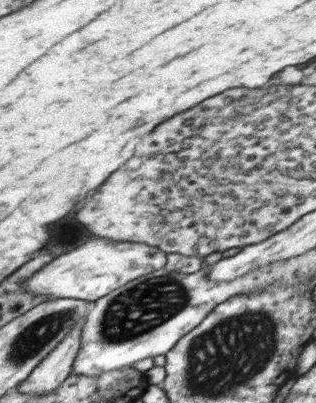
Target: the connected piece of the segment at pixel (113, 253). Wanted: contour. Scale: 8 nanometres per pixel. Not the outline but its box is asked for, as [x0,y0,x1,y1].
[23,238,166,302]

